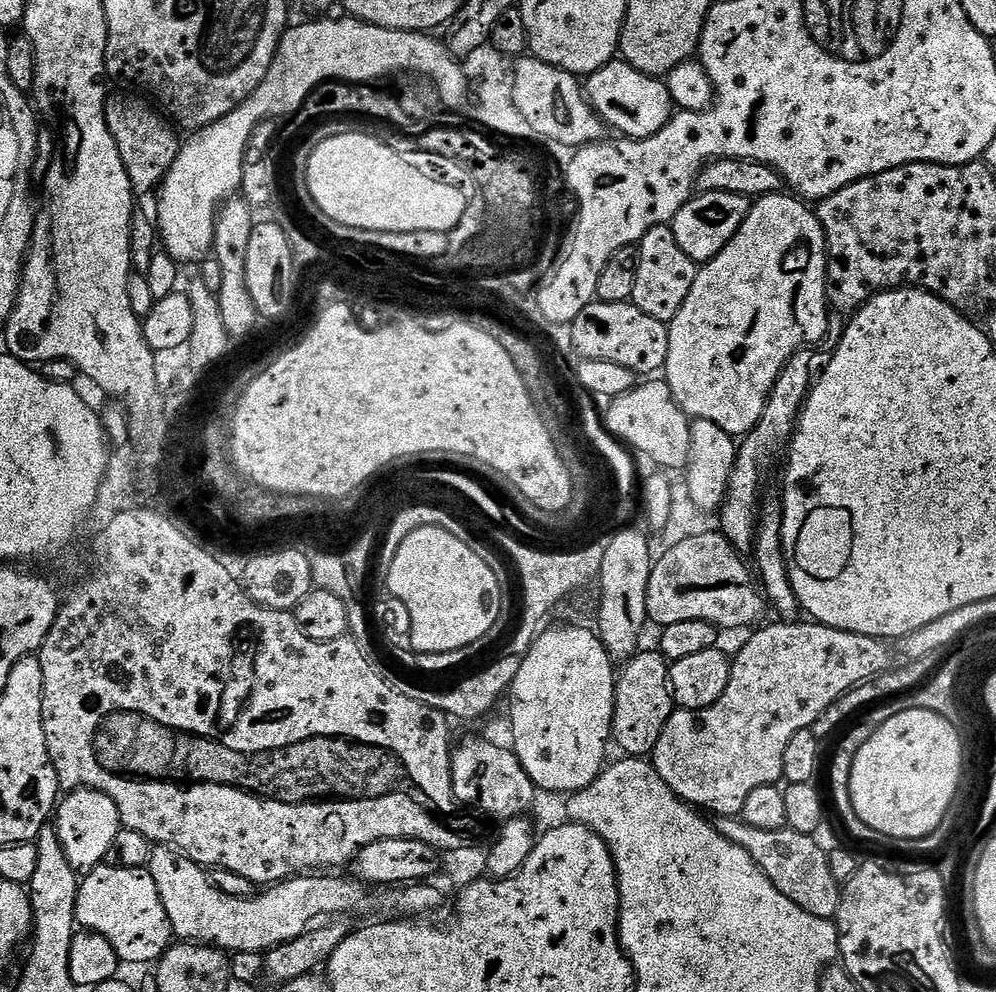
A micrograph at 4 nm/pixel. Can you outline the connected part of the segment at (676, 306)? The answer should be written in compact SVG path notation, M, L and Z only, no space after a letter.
M660 224L650 229L640 239L638 245L638 279L634 282L634 294L631 303L642 310L642 314L650 314L650 318L658 318L658 322L669 325L682 310L682 302L686 302L686 294L690 294L690 286L694 286L694 278L698 271L697 261L691 260L678 246L678 238L674 238L671 227Z

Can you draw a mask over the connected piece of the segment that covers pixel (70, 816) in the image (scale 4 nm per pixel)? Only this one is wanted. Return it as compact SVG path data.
M78 788L59 801L54 827L70 866L77 874L87 874L107 861L110 846L114 846L114 838L118 838L122 825L118 806L114 806L109 796L93 788Z

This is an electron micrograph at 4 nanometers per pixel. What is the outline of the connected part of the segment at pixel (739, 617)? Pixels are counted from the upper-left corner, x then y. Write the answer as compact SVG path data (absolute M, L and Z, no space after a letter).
M714 530L678 541L653 563L646 606L649 621L665 626L674 622L710 622L720 630L751 629L765 619L766 599L749 561Z

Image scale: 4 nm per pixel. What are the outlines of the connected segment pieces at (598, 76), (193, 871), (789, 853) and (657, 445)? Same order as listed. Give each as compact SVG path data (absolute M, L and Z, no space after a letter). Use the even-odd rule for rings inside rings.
M613 58L608 64L603 64L597 72L591 73L586 80L586 95L589 104L604 121L609 129L612 128L613 133L619 134L621 137L629 140L645 140L654 134L658 134L658 130L662 130L674 119L674 105L670 98L670 90L667 83L663 79L655 76L647 76L638 70L634 70L634 66L630 66L622 58Z
M167 846L153 847L147 869L154 878L154 886L158 886L162 906L166 906L166 918L170 918L173 937L184 942L206 944L229 954L263 954L298 938L321 918L344 918L347 912L368 912L376 904L369 885L355 878L347 880L344 876L336 876L340 874L297 874L257 891L253 897L234 898L222 894L201 865Z
M717 816L714 823L718 834L722 834L722 838L730 838L734 846L742 846L742 850L754 858L762 874L766 874L766 878L770 878L777 890L790 898L790 902L802 906L802 910L806 910L806 914L814 914L814 918L832 920L835 917L840 905L842 884L834 878L828 852L816 841L815 835L807 836L790 827L758 830L758 826L750 826L743 818L734 816Z
M648 378L626 394L611 397L603 409L604 427L633 453L641 452L664 468L687 469L690 454L690 418L674 402L667 380Z

